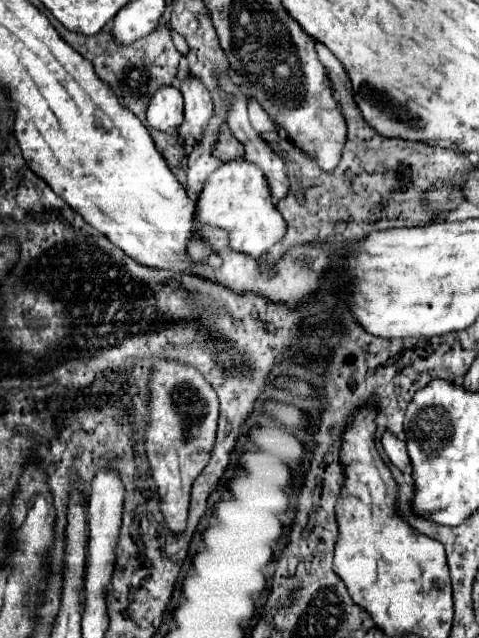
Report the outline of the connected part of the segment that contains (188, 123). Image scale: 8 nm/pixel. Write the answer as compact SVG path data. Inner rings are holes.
M197 77L183 81L181 93L185 97L185 119L179 125L179 137L191 137L193 141L199 141L209 119L213 117L213 99Z

